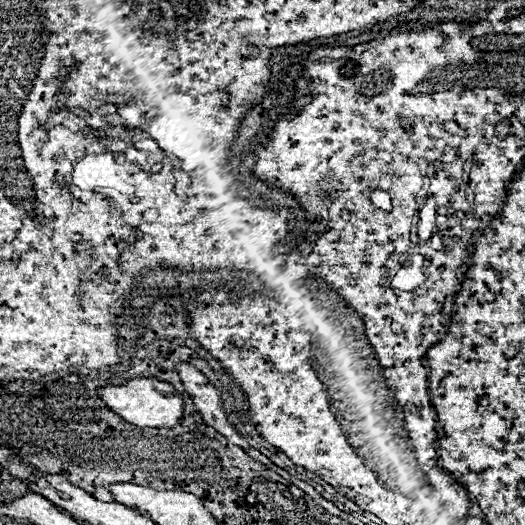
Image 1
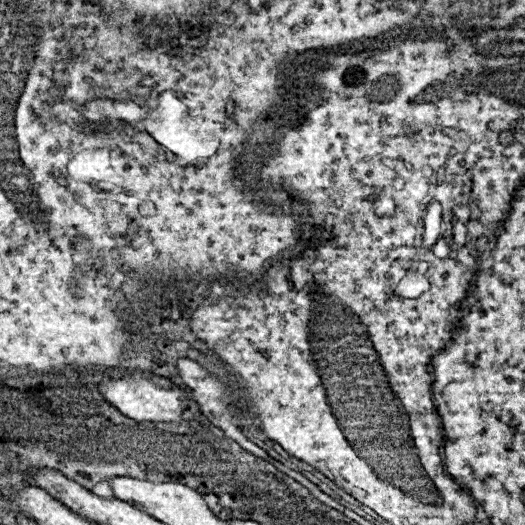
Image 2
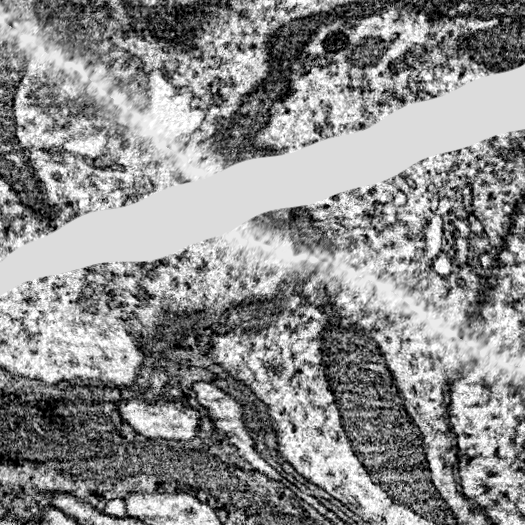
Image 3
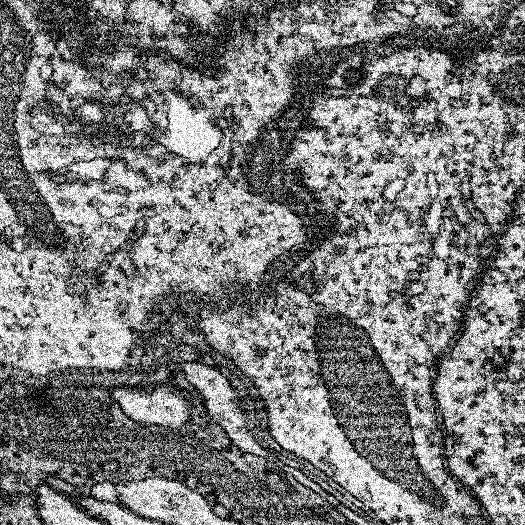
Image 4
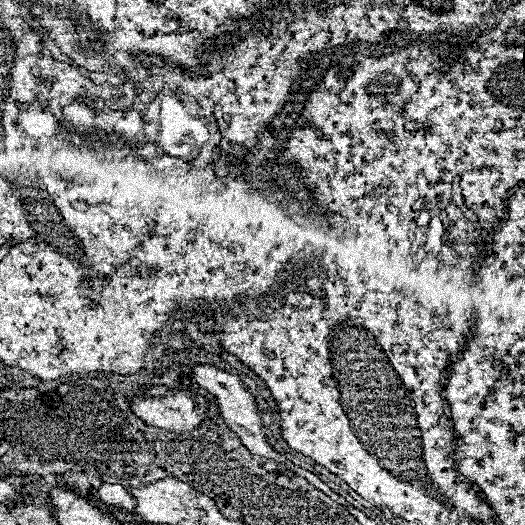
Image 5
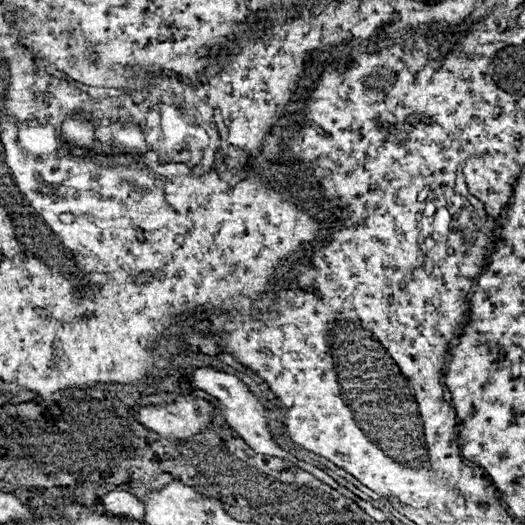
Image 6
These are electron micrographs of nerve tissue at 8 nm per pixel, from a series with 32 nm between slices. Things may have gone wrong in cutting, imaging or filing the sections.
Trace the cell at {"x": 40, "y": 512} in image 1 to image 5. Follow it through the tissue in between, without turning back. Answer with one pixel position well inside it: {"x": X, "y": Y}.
{"x": 73, "y": 513}

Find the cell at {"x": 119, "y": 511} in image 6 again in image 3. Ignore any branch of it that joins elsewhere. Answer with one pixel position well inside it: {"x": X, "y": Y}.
{"x": 116, "y": 507}

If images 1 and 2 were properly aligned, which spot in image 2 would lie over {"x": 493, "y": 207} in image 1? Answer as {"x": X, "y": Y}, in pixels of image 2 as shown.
{"x": 497, "y": 214}

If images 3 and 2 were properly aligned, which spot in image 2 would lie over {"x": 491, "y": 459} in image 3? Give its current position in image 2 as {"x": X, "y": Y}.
{"x": 478, "y": 438}

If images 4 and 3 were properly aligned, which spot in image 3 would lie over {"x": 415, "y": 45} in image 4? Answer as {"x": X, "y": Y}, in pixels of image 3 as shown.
{"x": 395, "y": 8}

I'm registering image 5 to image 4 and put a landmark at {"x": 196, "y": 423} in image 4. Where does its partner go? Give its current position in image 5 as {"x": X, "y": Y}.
{"x": 205, "y": 425}

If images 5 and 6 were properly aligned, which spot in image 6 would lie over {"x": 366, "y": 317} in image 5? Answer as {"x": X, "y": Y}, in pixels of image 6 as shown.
{"x": 360, "y": 308}

